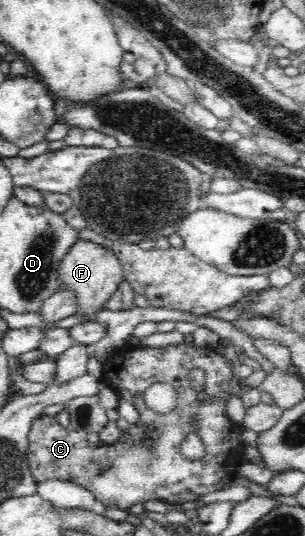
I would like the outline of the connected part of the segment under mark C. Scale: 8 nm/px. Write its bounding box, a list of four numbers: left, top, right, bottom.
[28,341,251,510]

